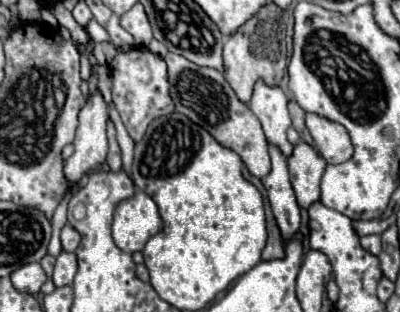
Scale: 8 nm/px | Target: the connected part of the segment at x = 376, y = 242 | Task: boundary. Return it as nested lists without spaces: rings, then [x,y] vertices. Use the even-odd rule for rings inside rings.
[[[372,234],[372,236],[362,236],[362,238],[360,238],[360,244],[362,244],[362,248],[368,250],[370,254],[376,254],[376,256],[380,254],[380,236],[374,236],[374,234]]]

